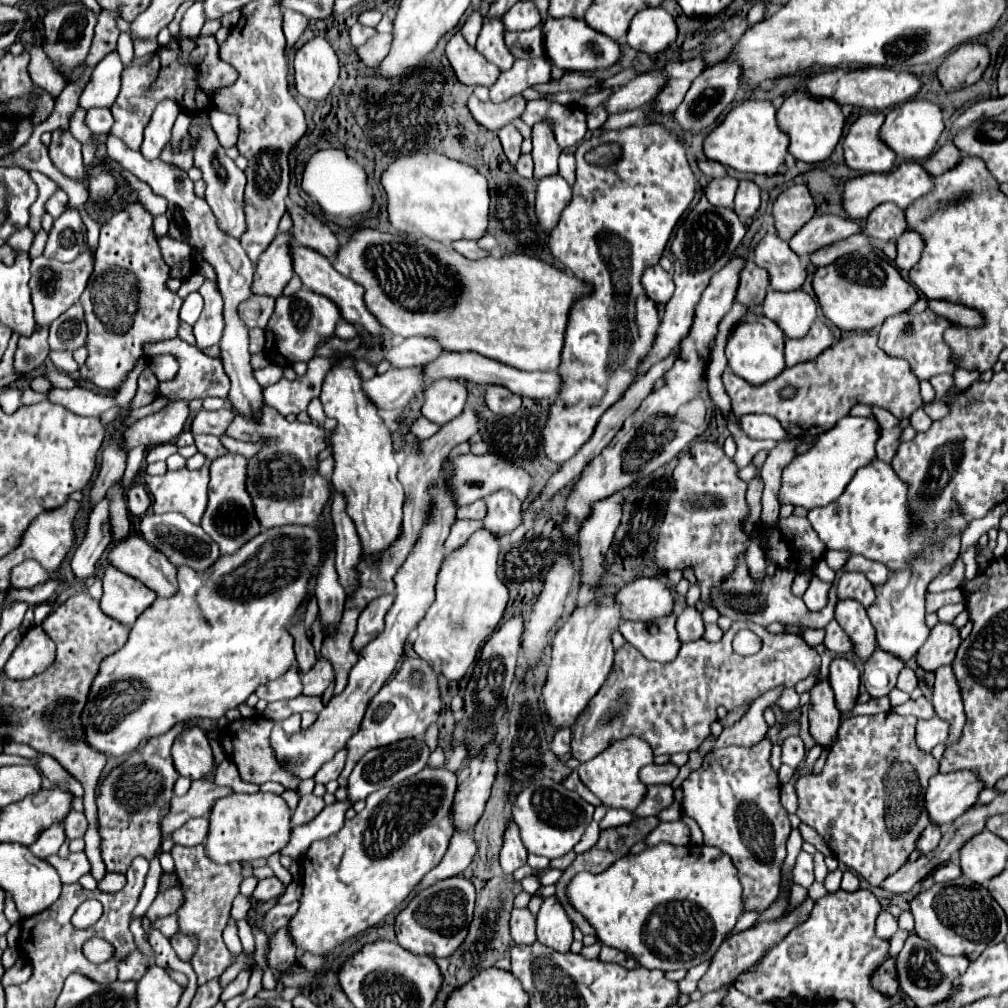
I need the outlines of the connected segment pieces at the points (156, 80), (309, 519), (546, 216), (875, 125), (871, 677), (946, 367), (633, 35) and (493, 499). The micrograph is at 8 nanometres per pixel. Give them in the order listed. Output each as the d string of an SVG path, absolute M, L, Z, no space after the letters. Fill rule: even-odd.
M184 2L174 20L168 24L172 34L166 46L160 46L148 64L134 64L122 72L122 90L112 106L114 126L110 130L112 136L120 138L128 148L140 150L142 132L150 122L154 108L162 100L174 100L186 114L200 114L216 108L214 96L236 82L236 78L228 78L228 64L218 58L218 42L216 36L196 36L186 38L180 34L180 20L184 12L192 6L192 2Z
M264 402L262 418L248 420L236 414L230 422L228 436L242 442L260 442L262 448L248 460L246 490L254 504L254 516L262 528L284 524L316 524L322 520L330 500L330 480L318 472L318 454L326 448L326 432L314 424L288 422L278 410Z
M552 176L552 178L544 178L538 182L536 218L538 218L538 226L542 228L542 232L550 234L558 226L560 216L570 202L570 194L572 190L562 176Z
M868 112L850 124L850 130L842 144L848 168L860 174L888 172L894 168L896 154L878 138L882 122L882 112Z
M876 648L874 654L868 658L868 662L864 664L862 680L864 680L866 692L872 698L886 696L896 686L898 672L902 668L904 668L904 662L900 662L898 656Z
M922 312L922 314L896 314L892 318L886 318L882 328L880 328L880 338L878 338L878 346L892 358L902 358L910 364L914 376L922 382L922 380L930 380L936 374L942 372L954 372L956 368L950 362L950 350L948 346L944 346L942 340L942 332L950 326L948 320L932 314L932 312Z
M660 6L644 8L634 14L626 42L640 52L654 54L664 50L678 36L674 18Z
M508 490L490 494L484 502L488 506L484 526L496 538L512 534L522 524L522 504L514 494L508 494Z

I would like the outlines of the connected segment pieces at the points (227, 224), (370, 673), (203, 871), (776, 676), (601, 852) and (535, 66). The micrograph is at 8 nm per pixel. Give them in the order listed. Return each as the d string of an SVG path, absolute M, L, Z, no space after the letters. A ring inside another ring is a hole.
M210 126L204 128L192 128L192 136L196 136L196 152L194 152L194 164L202 170L202 179L206 182L206 202L212 208L218 226L224 234L238 238L246 232L246 212L244 212L244 186L246 176L244 172L226 156L224 148L218 144L218 138Z
M444 468L440 472L440 480L438 486L430 486L428 488L428 496L430 496L430 516L428 522L422 526L416 544L412 546L410 554L406 556L404 564L400 566L400 570L394 576L394 584L396 584L396 600L392 604L392 608L386 614L386 626L384 630L364 646L364 650L360 650L358 654L358 662L356 666L350 670L350 678L348 684L344 688L344 692L340 696L334 696L326 708L318 714L318 720L308 728L308 730L300 730L292 736L288 736L280 724L274 726L270 735L270 746L274 748L278 760L298 778L306 780L312 778L318 768L328 762L338 750L342 750L348 742L348 738L352 734L356 734L356 730L360 728L360 722L364 718L364 712L370 704L370 700L380 692L380 688L384 686L384 682L394 674L396 664L404 658L404 642L410 634L410 630L414 630L418 626L418 622L424 618L424 614L428 612L428 606L432 604L432 594L434 594L434 584L436 584L436 574L440 570L440 564L444 560L444 542L450 534L450 526L456 520L456 498L448 486L452 476L452 468Z
M204 844L186 848L174 846L172 858L176 862L178 882L184 886L184 902L178 908L178 934L196 936L198 948L188 960L198 976L198 984L204 984L212 978L218 978L232 964L232 954L222 940L222 932L230 920L230 908L234 898L240 894L243 866L240 862L218 864L206 856Z
M734 622L730 630L724 634L720 642L708 642L708 640L696 640L688 642L680 648L680 654L674 662L662 664L644 658L632 644L624 644L614 654L614 666L608 674L604 686L598 690L598 694L588 704L588 710L576 720L576 726L572 726L572 756L580 762L592 760L598 754L602 754L612 742L638 736L646 740L652 746L652 752L658 754L676 754L676 752L692 752L700 748L700 744L710 736L710 726L718 720L716 708L724 706L728 712L736 710L740 706L746 706L754 702L764 692L776 690L780 686L794 688L800 680L808 678L810 674L820 672L820 654L808 646L800 636L794 634L768 634L766 628L756 626L752 622ZM742 628L754 630L756 636L762 640L762 648L754 656L740 656L732 650L732 640L736 632Z
M648 816L648 818L636 818L636 822L632 822L630 826L620 826L620 828L612 828L612 830L602 830L602 832L600 832L600 840L596 842L596 846L590 848L588 852L578 854L578 858L564 870L564 874L562 874L560 880L556 882L556 898L560 898L558 902L564 906L568 918L572 920L572 924L574 924L576 928L580 928L582 934L594 934L594 932L592 932L592 926L590 926L588 922L584 922L584 918L580 918L580 914L576 914L576 912L568 906L568 900L566 900L566 894L564 894L564 892L566 892L568 882L572 880L572 876L574 876L576 872L582 872L582 870L588 870L588 872L592 872L592 874L604 872L606 868L602 868L602 866L610 866L612 862L616 862L618 858L622 858L624 854L628 854L630 848L632 848L636 842L644 840L644 838L656 828L656 824L658 824L658 818L656 818L656 816Z
M528 58L528 60L516 60L514 66L500 74L496 84L490 88L490 100L492 102L504 102L516 94L522 94L526 88L532 88L536 84L550 82L550 64L546 58Z

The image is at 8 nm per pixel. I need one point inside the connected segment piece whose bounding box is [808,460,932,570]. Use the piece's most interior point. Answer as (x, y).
(870, 518)

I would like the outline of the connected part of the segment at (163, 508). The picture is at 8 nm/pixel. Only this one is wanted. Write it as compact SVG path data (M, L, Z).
M206 462L198 470L182 468L178 472L166 472L164 476L146 476L154 514L178 512L192 524L200 524L208 502L208 466Z

